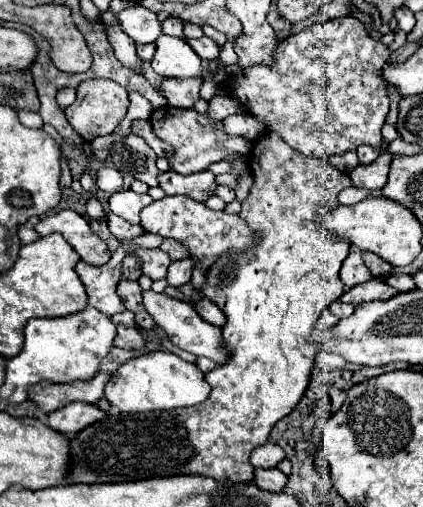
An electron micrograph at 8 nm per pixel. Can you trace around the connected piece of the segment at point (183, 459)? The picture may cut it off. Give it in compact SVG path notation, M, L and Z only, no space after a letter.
M271 131L255 139L249 155L249 169L253 175L253 187L241 203L241 217L259 241L245 251L223 253L205 273L203 289L197 289L199 295L219 305L225 313L227 323L223 325L223 339L233 351L225 365L215 367L205 375L207 383L213 387L209 399L185 409L107 415L89 425L71 439L67 483L123 483L189 473L213 477L217 481L231 479L235 483L247 483L253 477L249 453L257 445L267 443L271 427L291 413L303 397L309 385L313 359L319 351L319 345L309 339L321 311L337 301L345 291L345 285L339 281L339 269L349 255L349 243L339 237L329 237L325 231L323 215L339 205L337 195L351 187L351 179L347 173L327 163L327 159L313 159L297 153Z

